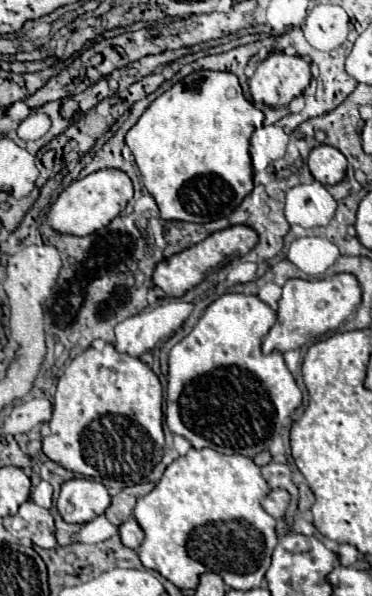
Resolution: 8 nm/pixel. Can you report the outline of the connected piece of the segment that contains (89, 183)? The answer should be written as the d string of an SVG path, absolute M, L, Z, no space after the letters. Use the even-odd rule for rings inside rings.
M106 169L106 171L96 171L92 175L86 175L74 183L70 183L58 199L52 203L48 211L48 223L54 231L66 233L66 235L76 235L84 237L94 231L100 231L106 227L114 217L122 213L126 203L132 199L132 181L126 173Z

